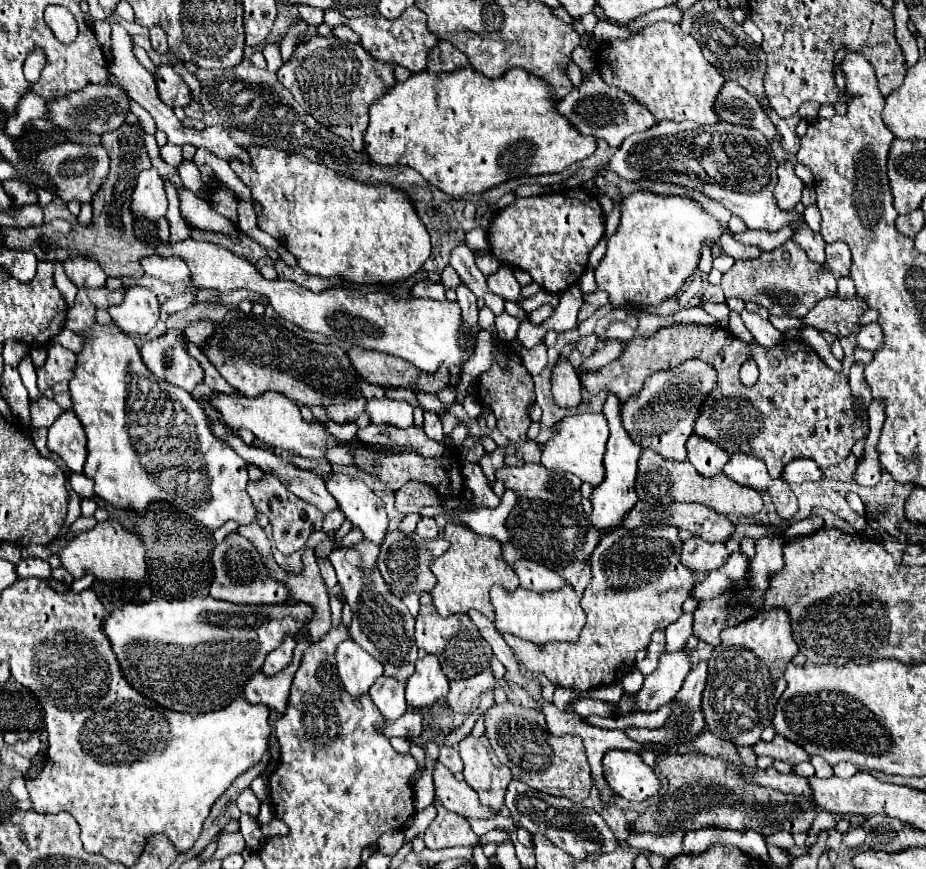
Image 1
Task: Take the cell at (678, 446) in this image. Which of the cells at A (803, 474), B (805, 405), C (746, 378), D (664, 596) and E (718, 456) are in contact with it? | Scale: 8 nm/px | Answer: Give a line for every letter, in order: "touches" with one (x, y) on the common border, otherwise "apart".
A: apart
B: touches (676, 367)
C: apart
D: apart
E: touches (685, 447)

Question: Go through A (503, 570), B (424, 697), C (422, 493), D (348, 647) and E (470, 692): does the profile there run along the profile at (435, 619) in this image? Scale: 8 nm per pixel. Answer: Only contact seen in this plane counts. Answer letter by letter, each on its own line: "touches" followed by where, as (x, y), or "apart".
A: touches (448, 615)
B: touches (439, 665)
C: apart
D: apart
E: touches (469, 676)

